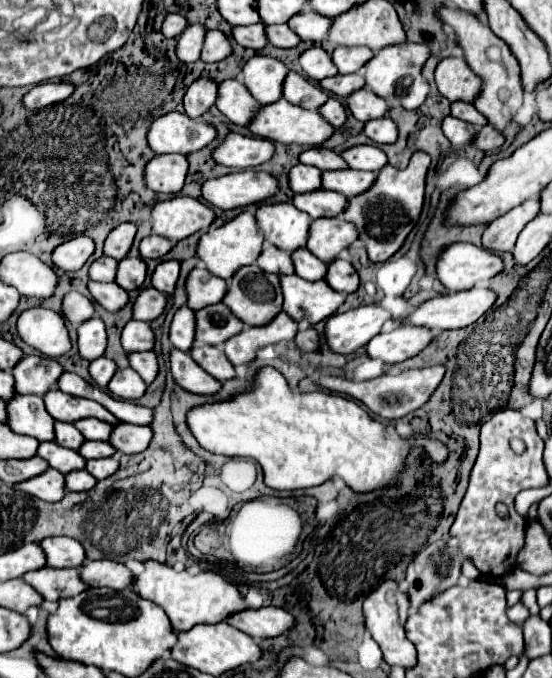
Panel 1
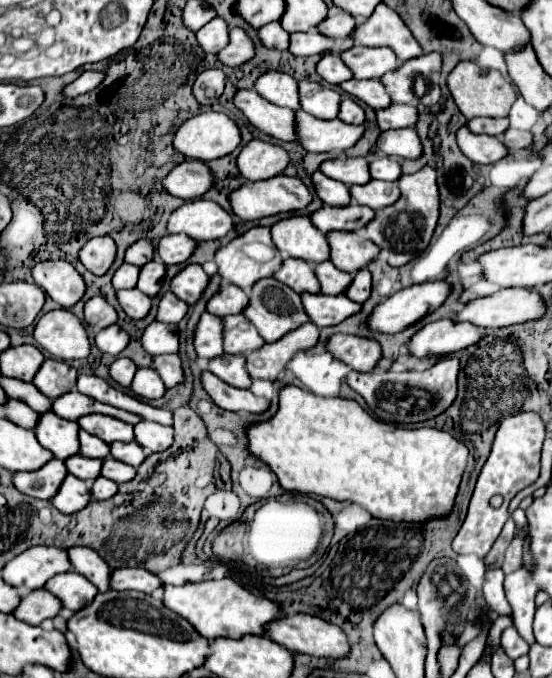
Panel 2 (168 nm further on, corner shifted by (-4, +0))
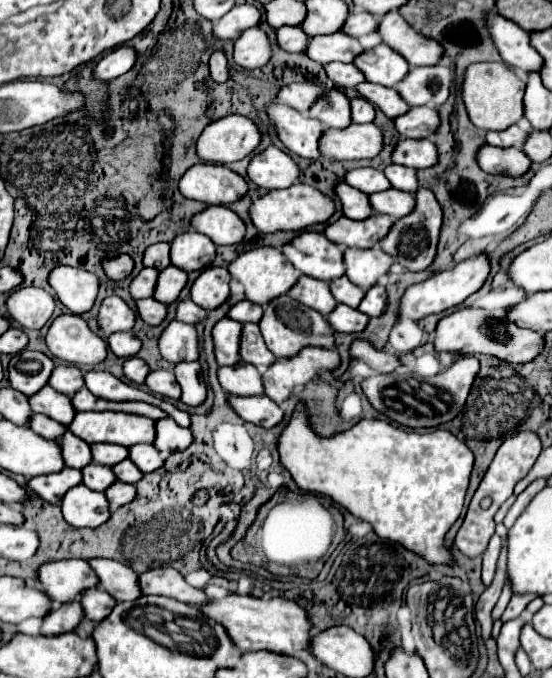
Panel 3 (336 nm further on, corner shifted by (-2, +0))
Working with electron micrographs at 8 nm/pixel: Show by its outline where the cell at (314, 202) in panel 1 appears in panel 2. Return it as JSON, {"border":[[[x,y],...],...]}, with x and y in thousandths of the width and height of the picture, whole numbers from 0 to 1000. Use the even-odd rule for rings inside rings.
{"border":[[[587,302],[580,311],[565,317],[565,329],[594,347],[598,341],[645,341],[663,335],[678,323],[681,311],[667,308],[659,302],[638,302],[638,305],[594,305]]]}

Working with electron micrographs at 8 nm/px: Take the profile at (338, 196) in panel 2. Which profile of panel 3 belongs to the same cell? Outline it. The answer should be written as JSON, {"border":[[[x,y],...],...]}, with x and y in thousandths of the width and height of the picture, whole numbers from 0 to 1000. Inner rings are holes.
{"border":[[[612,270],[605,276],[605,285],[609,291],[616,294],[620,299],[620,311],[627,320],[634,323],[663,323],[674,317],[674,305],[670,305],[670,296],[667,296],[667,288],[627,273],[627,270]]]}

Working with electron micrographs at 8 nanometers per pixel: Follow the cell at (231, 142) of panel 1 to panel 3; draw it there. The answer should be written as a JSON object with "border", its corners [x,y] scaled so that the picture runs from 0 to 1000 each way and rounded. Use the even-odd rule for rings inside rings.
{"border":[[[489,214],[457,232],[449,243],[449,264],[475,279],[514,279],[536,270],[540,243],[522,226]]]}

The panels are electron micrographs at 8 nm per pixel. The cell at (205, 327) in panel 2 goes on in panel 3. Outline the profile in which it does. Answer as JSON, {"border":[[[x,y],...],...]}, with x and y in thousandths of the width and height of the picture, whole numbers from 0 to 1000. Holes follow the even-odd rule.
{"border":[[[402,468],[388,485],[384,485],[384,500],[388,500],[388,521],[395,538],[424,538],[431,535],[431,503],[435,503],[435,485],[438,476]]]}

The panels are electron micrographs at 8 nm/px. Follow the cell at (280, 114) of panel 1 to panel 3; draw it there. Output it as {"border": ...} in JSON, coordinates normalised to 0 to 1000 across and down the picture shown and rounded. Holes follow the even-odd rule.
{"border":[[[638,181],[623,190],[594,187],[576,220],[591,235],[674,235],[692,220],[692,193],[678,181]]]}

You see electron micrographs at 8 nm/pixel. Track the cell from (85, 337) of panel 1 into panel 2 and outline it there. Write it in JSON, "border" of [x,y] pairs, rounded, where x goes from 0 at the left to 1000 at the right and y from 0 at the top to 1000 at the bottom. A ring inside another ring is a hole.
{"border":[[[217,479],[207,482],[192,482],[188,488],[174,491],[174,509],[181,518],[199,521],[199,524],[214,524],[217,518],[225,518],[236,506],[236,497],[228,488],[217,485]]]}

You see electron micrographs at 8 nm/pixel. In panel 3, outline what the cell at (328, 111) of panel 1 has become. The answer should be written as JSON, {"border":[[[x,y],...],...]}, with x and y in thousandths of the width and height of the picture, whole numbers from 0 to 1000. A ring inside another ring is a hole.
{"border":[[[645,143],[634,149],[634,158],[638,158],[638,181],[674,181],[678,158],[663,146]]]}

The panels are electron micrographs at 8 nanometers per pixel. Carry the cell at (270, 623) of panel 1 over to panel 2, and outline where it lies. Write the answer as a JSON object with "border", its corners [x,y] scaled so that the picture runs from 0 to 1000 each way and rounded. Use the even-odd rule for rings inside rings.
{"border":[[[529,907],[489,919],[482,940],[511,948],[533,963],[554,963],[565,969],[623,972],[634,966],[634,945],[627,934],[580,910]]]}

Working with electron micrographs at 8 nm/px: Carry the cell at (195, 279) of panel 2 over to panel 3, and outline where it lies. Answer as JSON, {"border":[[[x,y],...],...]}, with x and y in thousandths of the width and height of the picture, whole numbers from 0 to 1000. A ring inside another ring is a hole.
{"border":[[[373,394],[344,423],[344,438],[359,453],[373,459],[391,456],[409,444],[417,426],[417,403],[406,394]]]}

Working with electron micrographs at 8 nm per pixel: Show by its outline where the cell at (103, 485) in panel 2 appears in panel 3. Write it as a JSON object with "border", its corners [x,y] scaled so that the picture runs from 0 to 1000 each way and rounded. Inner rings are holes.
{"border":[[[210,709],[188,724],[188,730],[192,730],[199,748],[210,751],[210,748],[221,748],[221,745],[228,745],[228,742],[236,742],[243,736],[246,718],[232,715],[232,712],[221,712],[221,709]]]}

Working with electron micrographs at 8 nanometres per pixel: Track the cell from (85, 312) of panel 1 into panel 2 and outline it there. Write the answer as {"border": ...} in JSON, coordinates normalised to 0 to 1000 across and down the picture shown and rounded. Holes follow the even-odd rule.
{"border":[[[167,438],[156,444],[152,456],[152,471],[170,488],[185,488],[214,473],[214,459],[188,441],[188,438]]]}

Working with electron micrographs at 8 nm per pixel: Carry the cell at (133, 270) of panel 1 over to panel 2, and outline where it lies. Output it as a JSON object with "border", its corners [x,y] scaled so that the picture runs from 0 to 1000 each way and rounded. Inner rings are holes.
{"border":[[[279,382],[275,388],[264,388],[257,394],[246,423],[257,432],[264,432],[268,438],[283,438],[283,432],[290,432],[290,426],[293,426],[293,409],[297,406],[301,406],[301,391],[290,382]]]}

